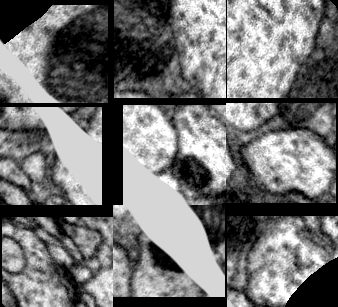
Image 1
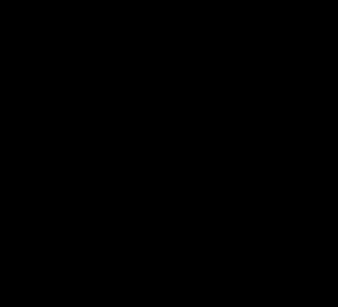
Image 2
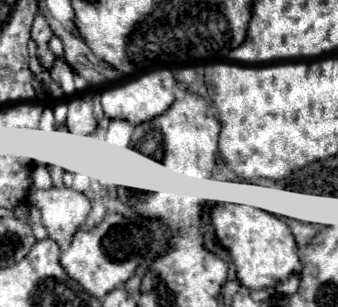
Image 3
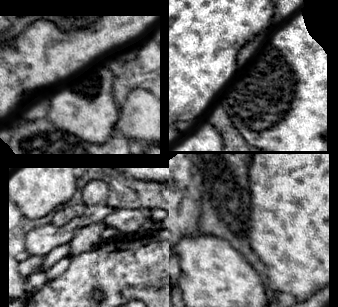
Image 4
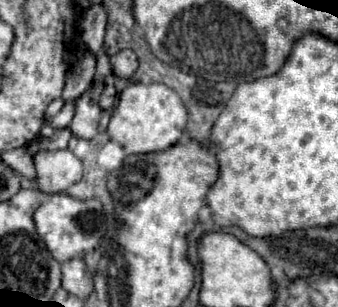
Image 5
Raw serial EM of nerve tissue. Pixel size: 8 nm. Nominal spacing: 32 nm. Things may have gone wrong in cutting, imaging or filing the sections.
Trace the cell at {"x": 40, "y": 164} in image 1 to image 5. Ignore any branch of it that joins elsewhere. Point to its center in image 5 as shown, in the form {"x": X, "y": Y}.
{"x": 127, "y": 61}

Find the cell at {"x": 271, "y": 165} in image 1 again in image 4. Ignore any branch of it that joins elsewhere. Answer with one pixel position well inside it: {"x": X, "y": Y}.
{"x": 216, "y": 277}

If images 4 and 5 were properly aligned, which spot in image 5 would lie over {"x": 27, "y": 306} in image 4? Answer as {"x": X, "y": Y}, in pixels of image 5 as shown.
{"x": 22, "y": 145}

